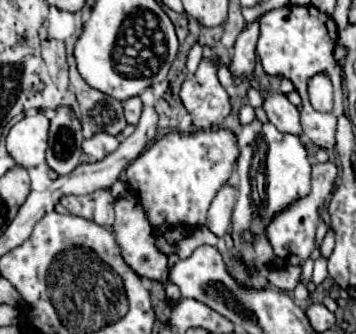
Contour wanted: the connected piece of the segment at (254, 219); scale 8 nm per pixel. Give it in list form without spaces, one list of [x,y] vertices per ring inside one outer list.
[[[259,120],[243,126],[237,132],[241,156],[237,160],[239,174],[239,198],[233,210],[231,220],[231,238],[233,252],[239,254],[237,260],[245,266],[247,274],[255,274],[257,268],[269,268],[273,258],[273,248],[265,238],[265,226],[273,220],[273,214],[285,210],[297,202],[297,198],[305,198],[311,190],[311,162],[301,144],[301,138],[293,134],[281,134],[271,122],[261,124]]]

